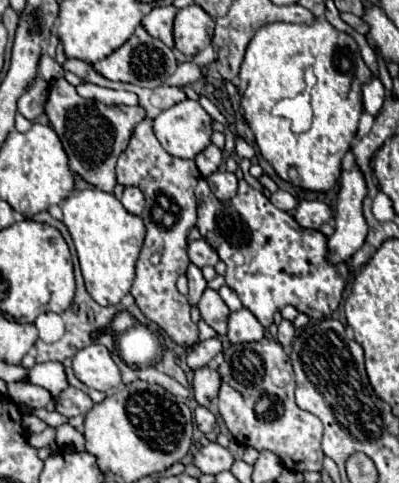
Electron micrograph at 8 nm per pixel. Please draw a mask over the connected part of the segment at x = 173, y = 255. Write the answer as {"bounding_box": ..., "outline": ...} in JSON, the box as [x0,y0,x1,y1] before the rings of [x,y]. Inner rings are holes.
{"bounding_box":[117,118,199,348],"outline":[[[145,118],[133,128],[129,146],[117,160],[117,182],[123,186],[137,186],[145,194],[145,208],[141,218],[145,220],[147,234],[141,256],[137,260],[131,294],[141,312],[149,320],[157,322],[173,338],[173,342],[185,348],[193,346],[199,340],[199,330],[189,316],[191,304],[187,296],[177,292],[175,282],[189,266],[187,236],[197,222],[197,202],[193,192],[199,182],[199,170],[195,160],[181,160],[167,154],[153,134],[153,120]],[[159,248],[163,250],[161,260],[159,264],[151,264],[151,254]]]}

